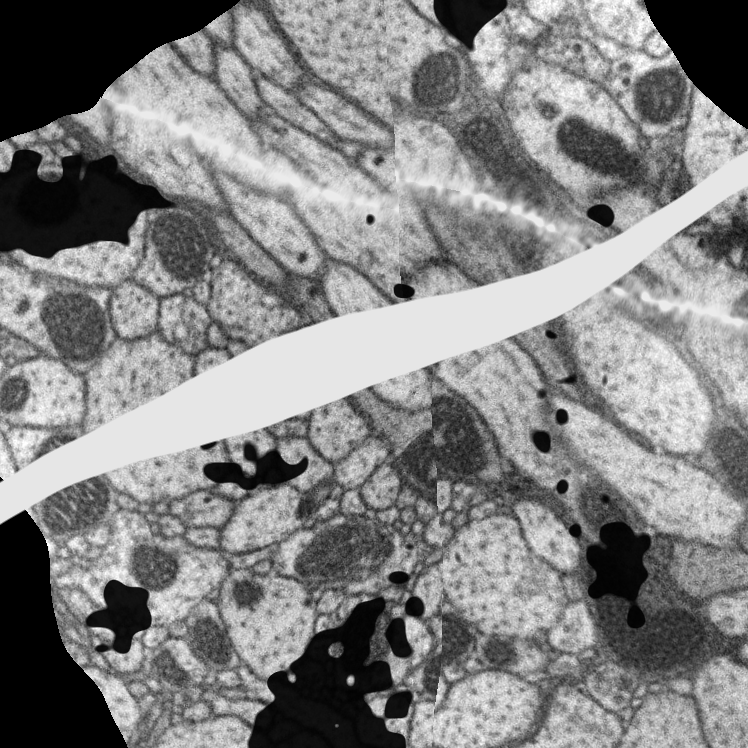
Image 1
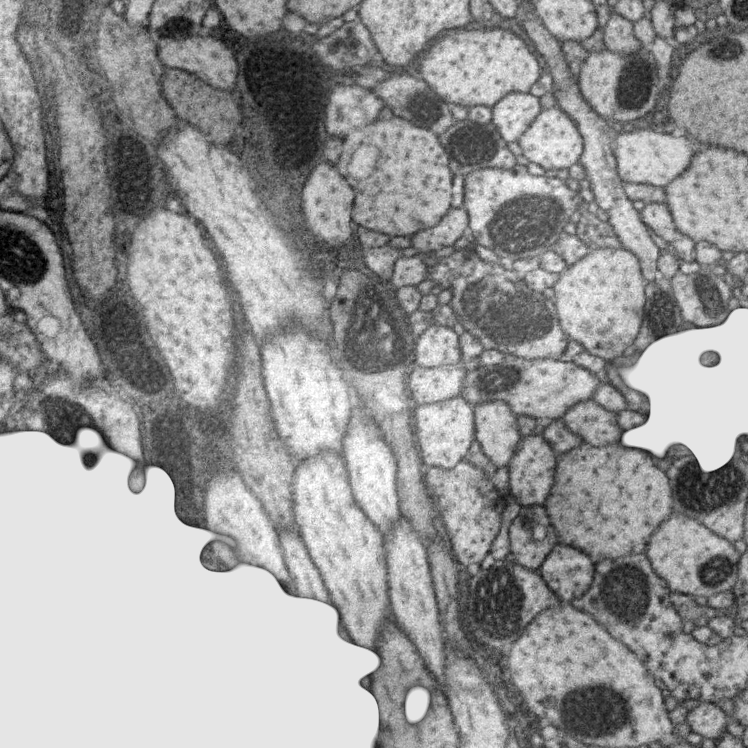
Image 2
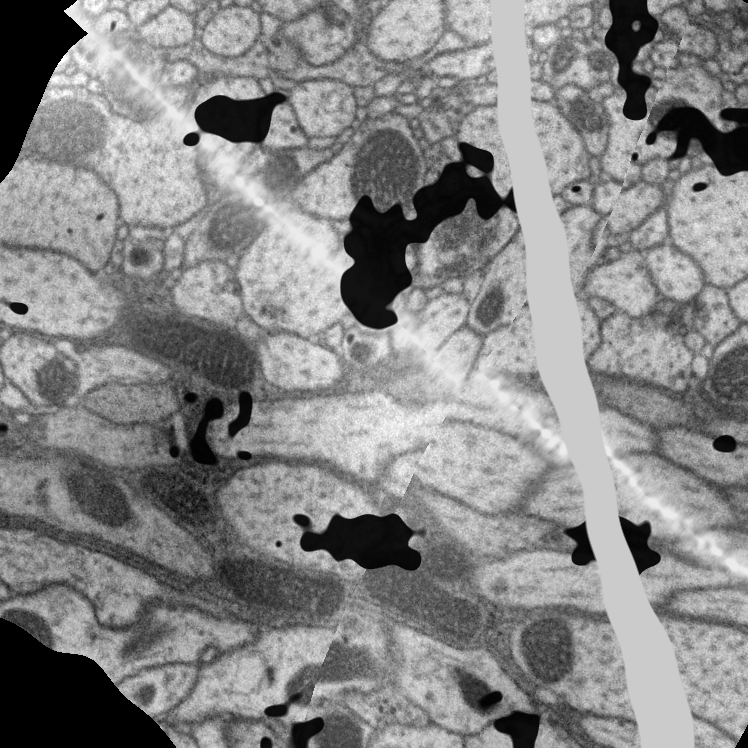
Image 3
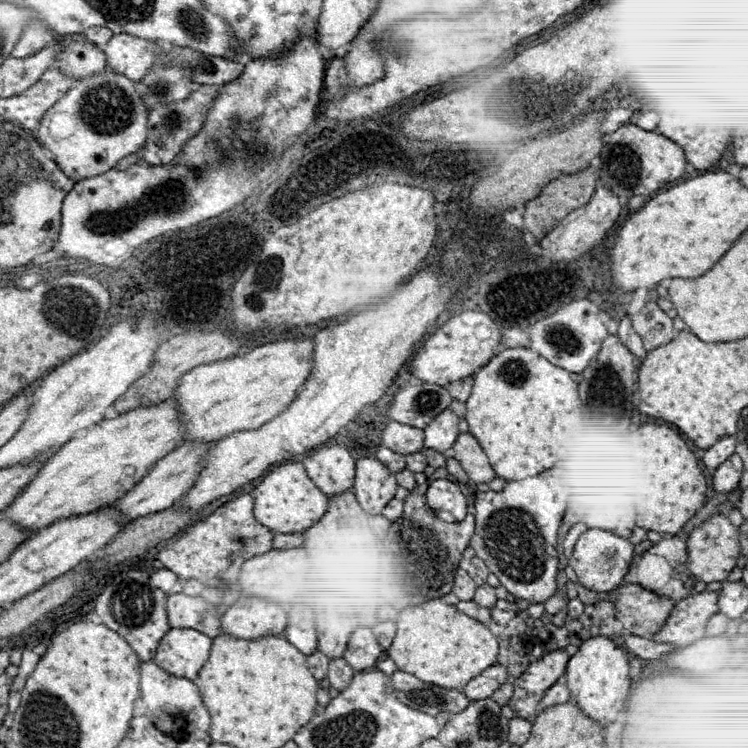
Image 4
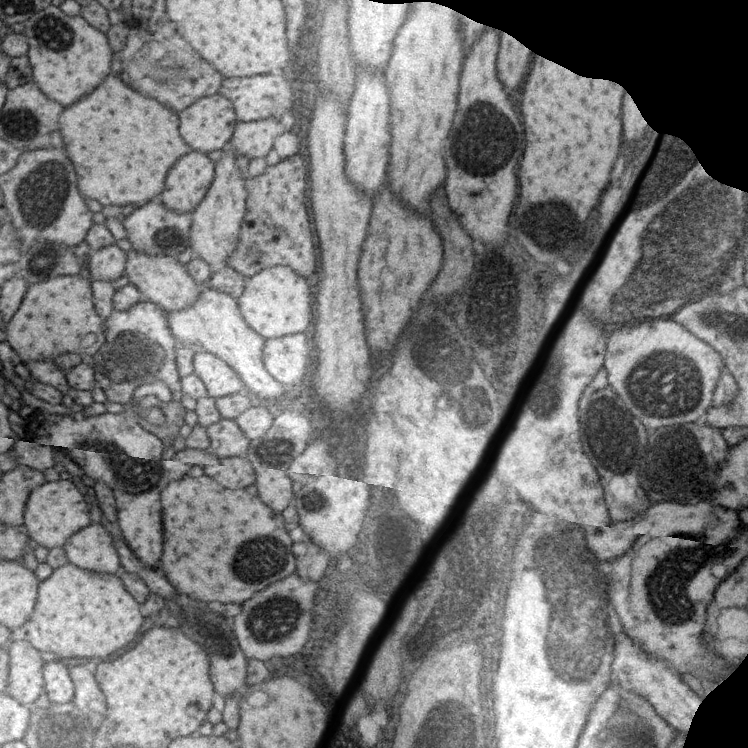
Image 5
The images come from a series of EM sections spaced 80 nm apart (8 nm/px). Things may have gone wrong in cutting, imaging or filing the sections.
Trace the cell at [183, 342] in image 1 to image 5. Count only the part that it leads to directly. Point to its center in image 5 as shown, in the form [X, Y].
[253, 139]

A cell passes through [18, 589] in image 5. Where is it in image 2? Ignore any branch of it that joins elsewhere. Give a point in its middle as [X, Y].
[568, 14]

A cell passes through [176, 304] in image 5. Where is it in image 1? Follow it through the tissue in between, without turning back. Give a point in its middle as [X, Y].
[203, 508]

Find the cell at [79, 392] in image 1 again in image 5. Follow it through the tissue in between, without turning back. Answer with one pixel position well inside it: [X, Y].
[68, 55]

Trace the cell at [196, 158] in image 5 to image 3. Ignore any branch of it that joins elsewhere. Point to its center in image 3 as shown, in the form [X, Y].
[678, 277]

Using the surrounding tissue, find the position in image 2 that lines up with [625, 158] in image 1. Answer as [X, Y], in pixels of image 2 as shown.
[66, 430]

